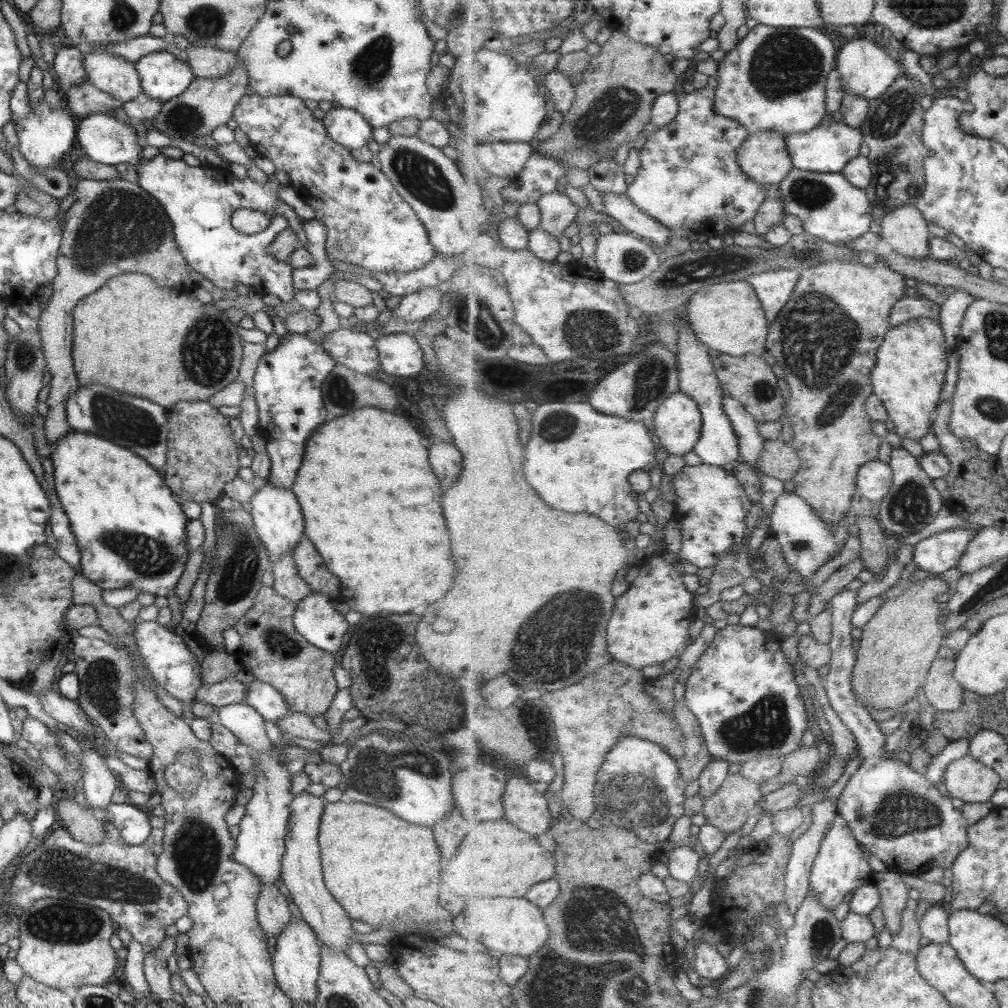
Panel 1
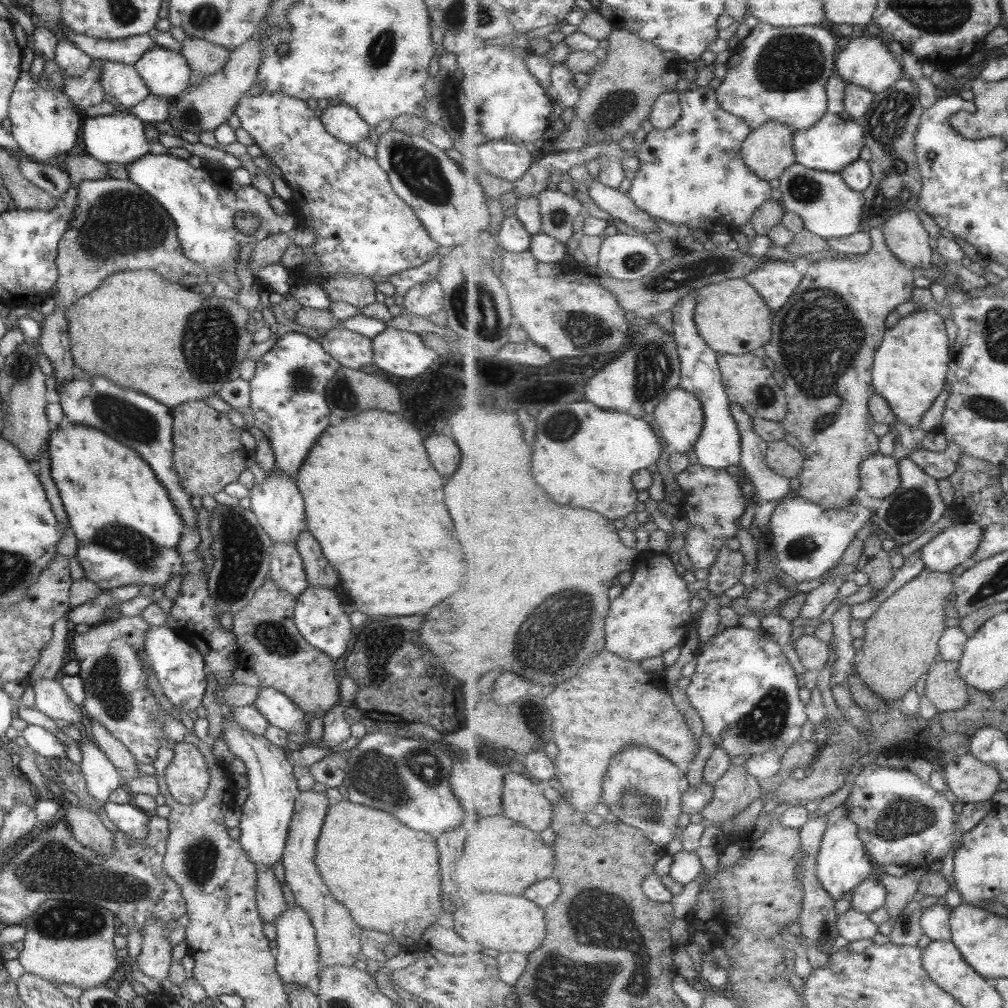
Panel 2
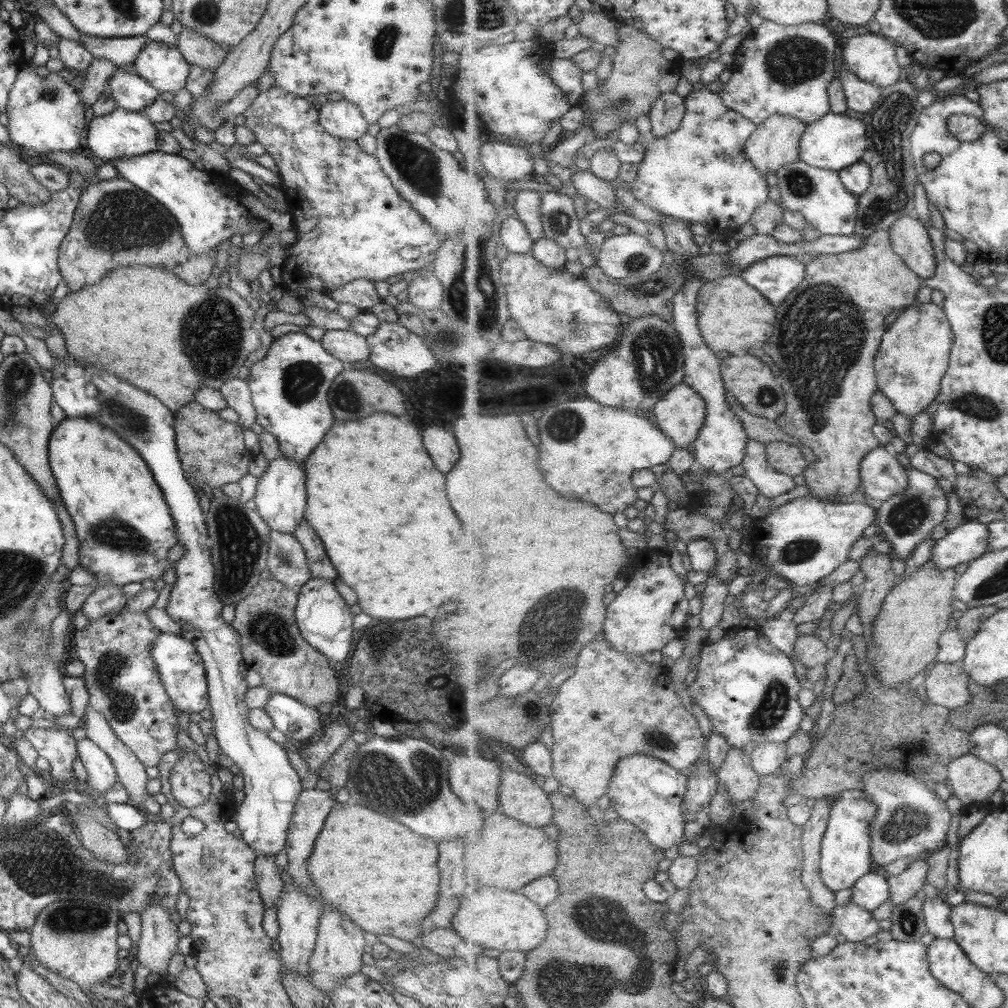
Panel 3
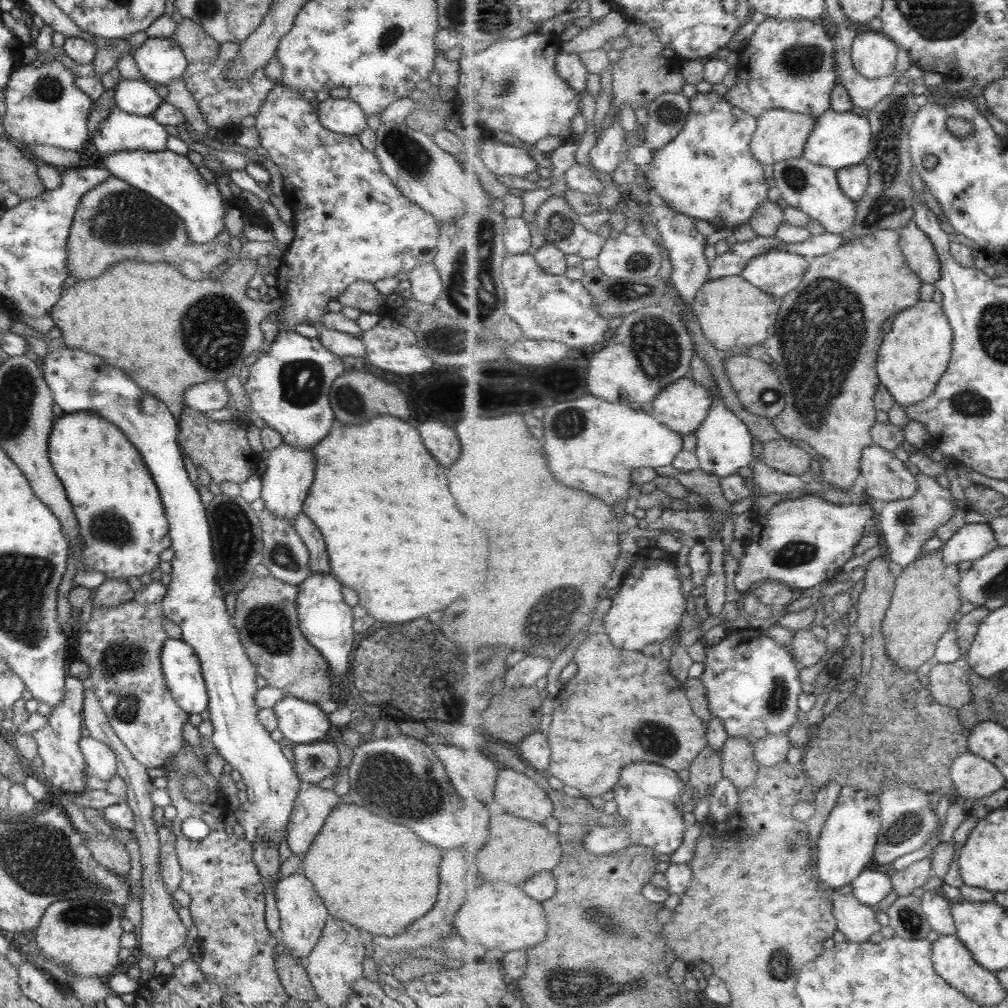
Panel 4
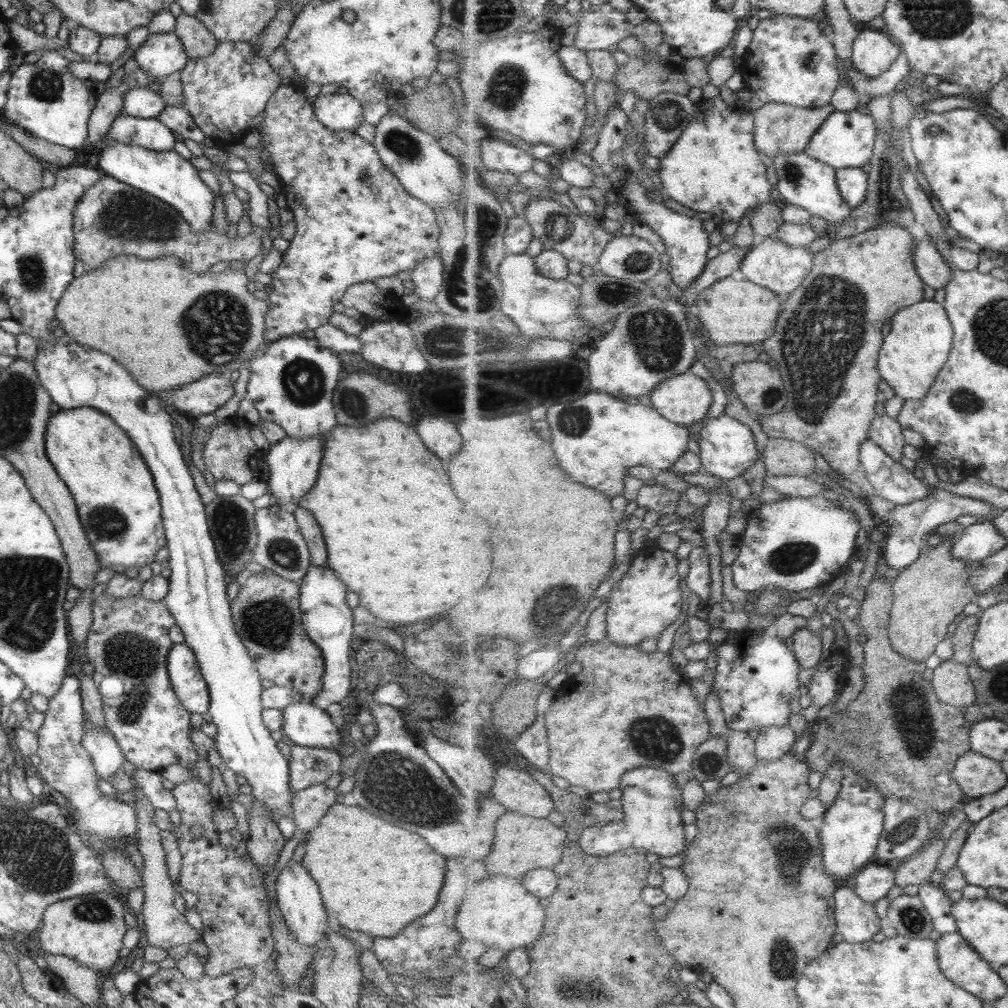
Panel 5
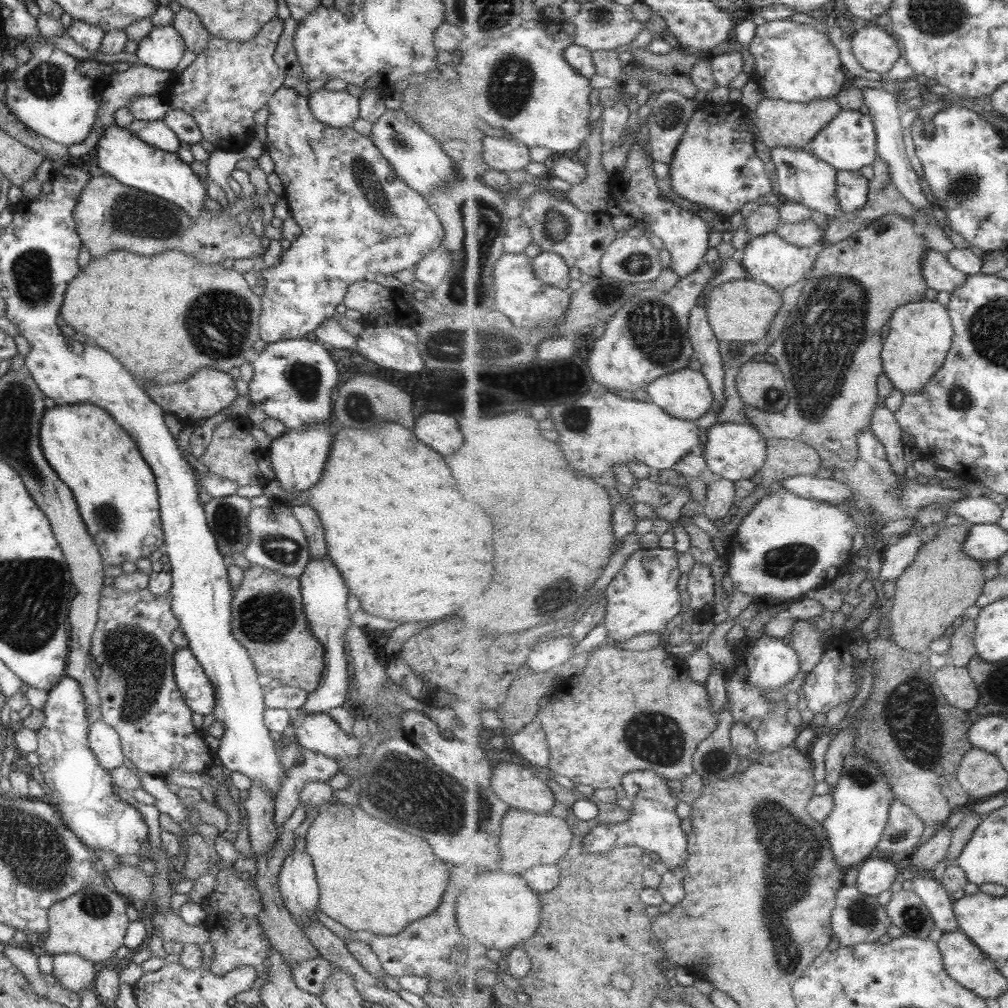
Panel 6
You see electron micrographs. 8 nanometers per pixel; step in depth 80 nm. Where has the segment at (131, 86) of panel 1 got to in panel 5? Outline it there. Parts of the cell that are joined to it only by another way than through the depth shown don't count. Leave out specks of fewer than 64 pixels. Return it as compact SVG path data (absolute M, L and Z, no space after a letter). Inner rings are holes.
M129 87L122 94L122 110L127 116L155 119L164 106L158 93L147 87Z

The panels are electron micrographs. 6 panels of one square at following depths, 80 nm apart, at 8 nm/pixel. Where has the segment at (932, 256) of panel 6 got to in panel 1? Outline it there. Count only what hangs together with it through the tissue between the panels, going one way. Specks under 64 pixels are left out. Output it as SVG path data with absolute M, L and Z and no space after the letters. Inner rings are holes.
M914 204L901 206L882 218L880 235L893 250L903 256L925 260L930 256L927 219Z

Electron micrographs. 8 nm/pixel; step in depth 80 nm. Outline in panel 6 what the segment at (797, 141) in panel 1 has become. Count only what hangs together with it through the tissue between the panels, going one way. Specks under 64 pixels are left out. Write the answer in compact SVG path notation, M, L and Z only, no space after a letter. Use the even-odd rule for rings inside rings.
M842 110L819 135L810 142L810 152L821 157L821 160L832 164L837 170L858 171L863 166L872 166L878 155L878 136L873 117L859 111Z

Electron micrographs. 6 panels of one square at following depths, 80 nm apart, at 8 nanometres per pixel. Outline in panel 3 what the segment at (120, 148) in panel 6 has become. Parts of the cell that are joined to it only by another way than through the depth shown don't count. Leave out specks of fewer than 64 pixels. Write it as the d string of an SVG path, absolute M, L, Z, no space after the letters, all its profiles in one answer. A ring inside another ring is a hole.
M155 150L116 160L113 164L123 180L149 194L173 216L177 221L184 245L193 256L205 256L216 252L217 245L229 240L234 234L254 232L264 237L294 228L290 213L273 212L265 208L256 194L245 189L239 190L239 200L237 196L229 198L227 186L213 184L208 171L195 169L189 160L177 153ZM239 201L244 201L244 204L239 204Z

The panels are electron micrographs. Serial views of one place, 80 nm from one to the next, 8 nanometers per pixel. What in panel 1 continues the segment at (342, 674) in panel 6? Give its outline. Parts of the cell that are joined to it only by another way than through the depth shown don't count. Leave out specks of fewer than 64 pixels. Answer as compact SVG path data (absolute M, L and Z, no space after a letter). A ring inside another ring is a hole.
M310 591L309 596L296 603L292 625L315 648L330 652L343 644L347 621L331 606L330 596Z

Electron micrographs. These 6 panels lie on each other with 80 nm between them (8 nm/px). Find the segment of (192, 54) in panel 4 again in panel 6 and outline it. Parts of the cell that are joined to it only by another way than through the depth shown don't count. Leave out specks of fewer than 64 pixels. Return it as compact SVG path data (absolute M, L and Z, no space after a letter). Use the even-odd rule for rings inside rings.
M186 8L174 14L171 24L175 32L182 38L187 51L197 55L209 42L210 34L201 24L199 17Z

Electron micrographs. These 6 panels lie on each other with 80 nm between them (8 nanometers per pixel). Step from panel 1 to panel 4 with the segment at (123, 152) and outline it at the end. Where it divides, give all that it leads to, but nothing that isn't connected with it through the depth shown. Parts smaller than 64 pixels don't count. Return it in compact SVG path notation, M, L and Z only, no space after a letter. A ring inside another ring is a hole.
M113 107L91 135L98 154L109 156L122 150L162 151L168 134L150 116L127 114Z

